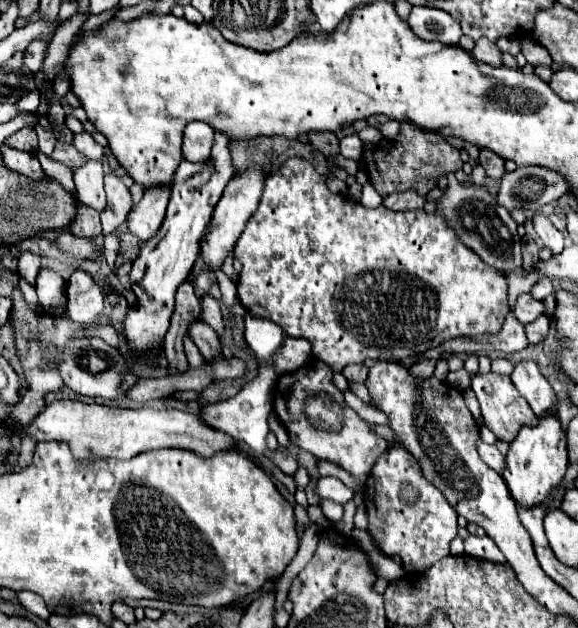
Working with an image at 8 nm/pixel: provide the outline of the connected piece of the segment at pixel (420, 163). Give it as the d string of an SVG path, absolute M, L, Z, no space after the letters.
M409 122L401 124L401 136L389 142L385 150L373 146L371 150L363 152L363 162L367 166L373 188L381 196L389 196L393 192L405 192L411 188L415 188L419 194L427 194L437 186L437 178L441 174L457 172L463 166L459 158L459 150L447 144L441 134L421 130Z

